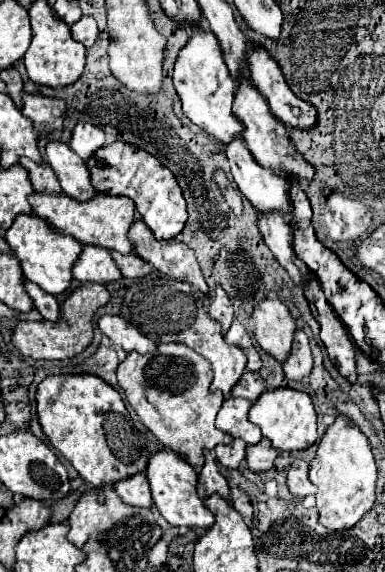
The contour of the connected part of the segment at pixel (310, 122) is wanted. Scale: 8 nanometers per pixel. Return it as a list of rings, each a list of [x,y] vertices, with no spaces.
[[[253,43],[249,47],[251,53],[247,55],[247,63],[251,81],[265,95],[273,115],[291,127],[311,129],[317,121],[317,111],[313,109],[313,105],[293,95],[293,91],[285,83],[279,63],[263,47]]]

